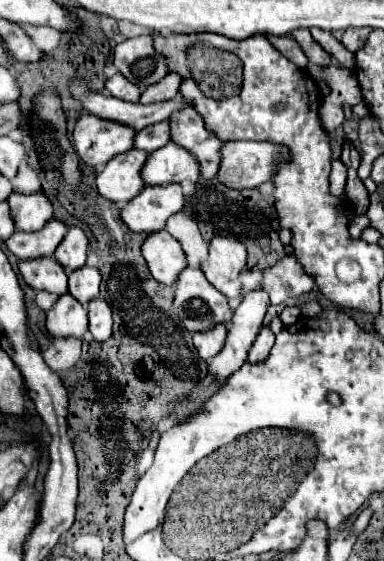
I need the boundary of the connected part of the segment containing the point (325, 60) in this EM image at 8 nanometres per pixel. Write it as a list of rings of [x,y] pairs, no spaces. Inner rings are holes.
[[[297,29],[297,31],[293,31],[293,39],[297,39],[297,43],[301,45],[301,49],[303,49],[303,53],[307,55],[309,63],[319,65],[319,67],[327,67],[327,65],[331,63],[329,53],[325,53],[323,47],[317,45],[317,43],[313,41],[313,37],[311,37],[309,31],[305,31],[305,29]]]

